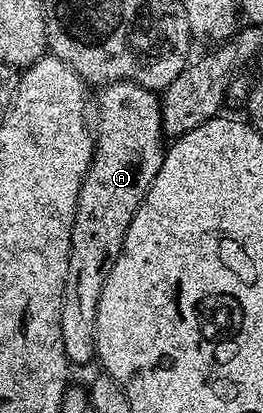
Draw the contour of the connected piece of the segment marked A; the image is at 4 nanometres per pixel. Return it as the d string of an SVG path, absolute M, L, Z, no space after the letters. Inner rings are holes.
M122 81L111 82L100 92L102 94L97 98L97 106L95 98L95 114L97 110L98 116L101 117L101 131L99 129L96 131L93 162L79 188L75 224L71 228L69 241L69 271L65 281L65 302L61 306L63 352L74 367L85 366L89 361L91 363L94 361L97 353L97 313L103 284L115 260L119 260L121 245L127 236L127 228L131 224L133 214L145 198L145 193L151 188L163 164L167 149L167 135L161 128L161 100L154 91L141 87L133 81Z

